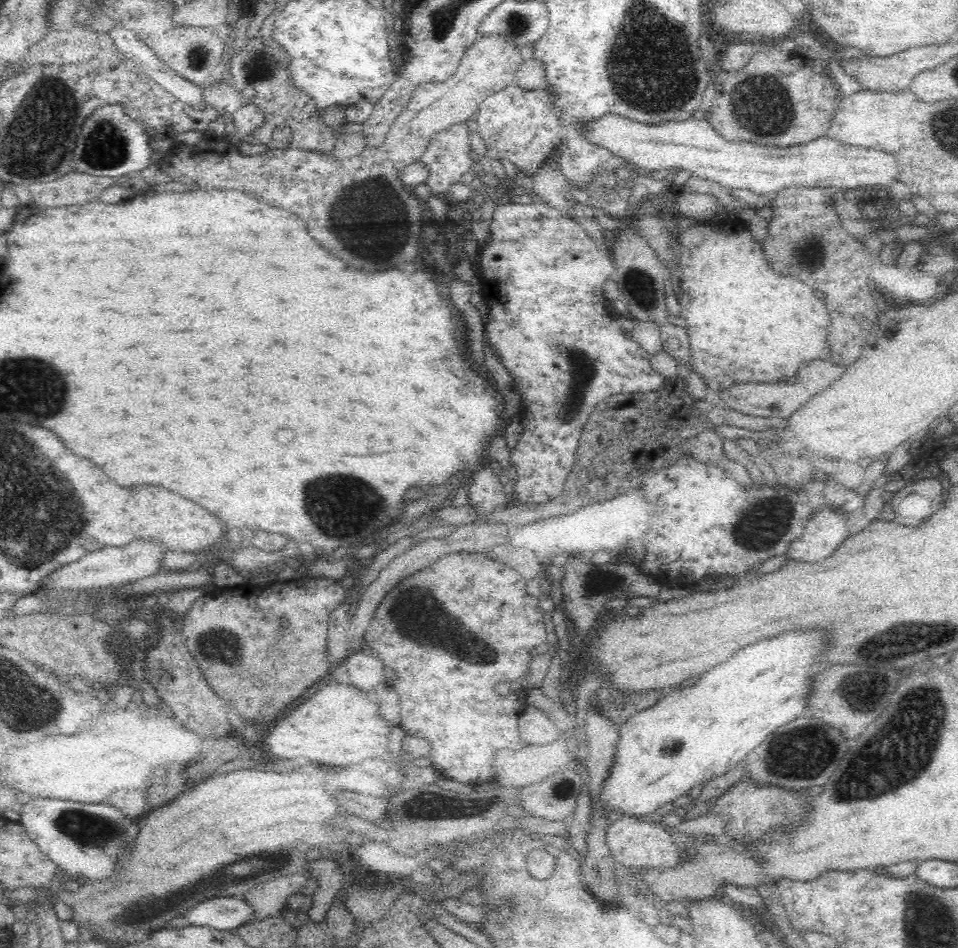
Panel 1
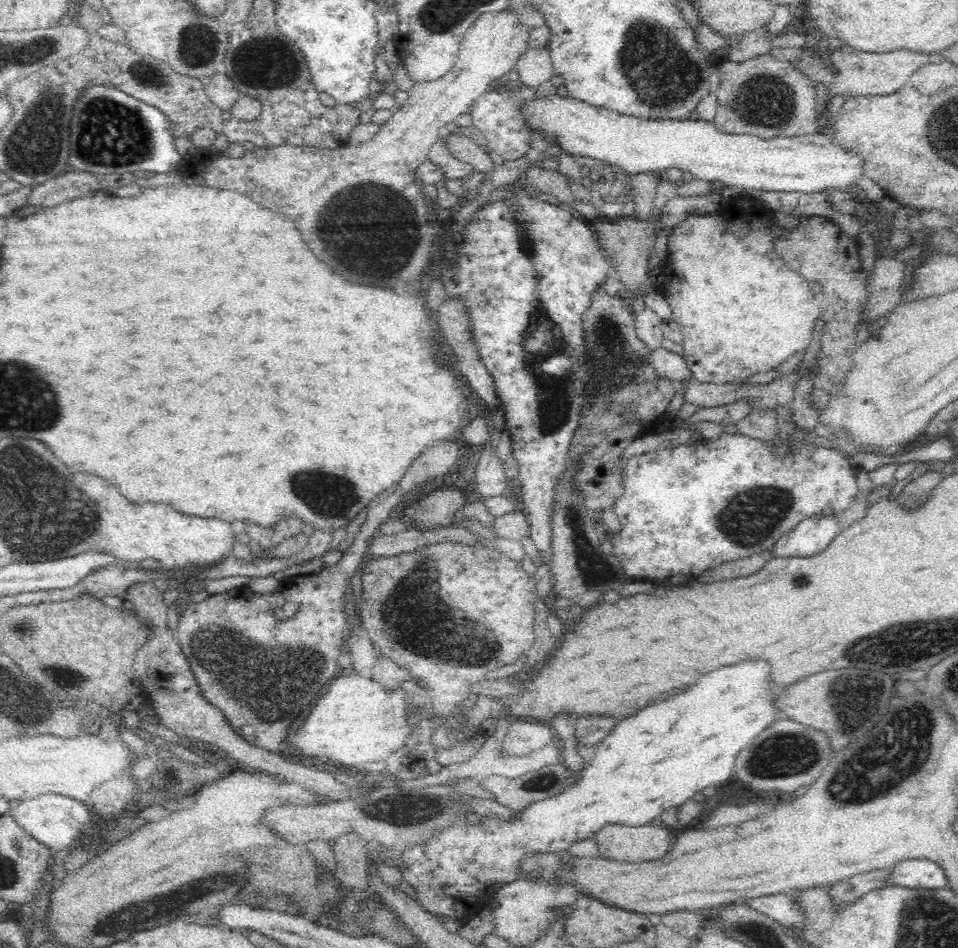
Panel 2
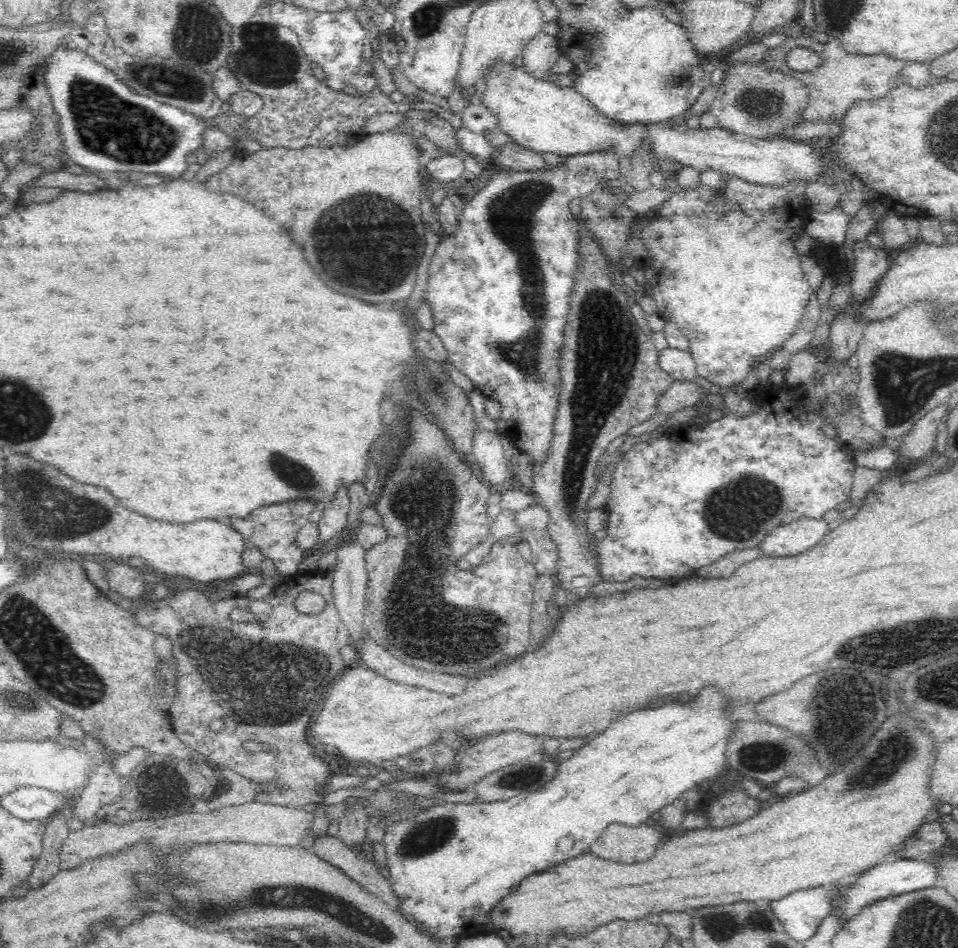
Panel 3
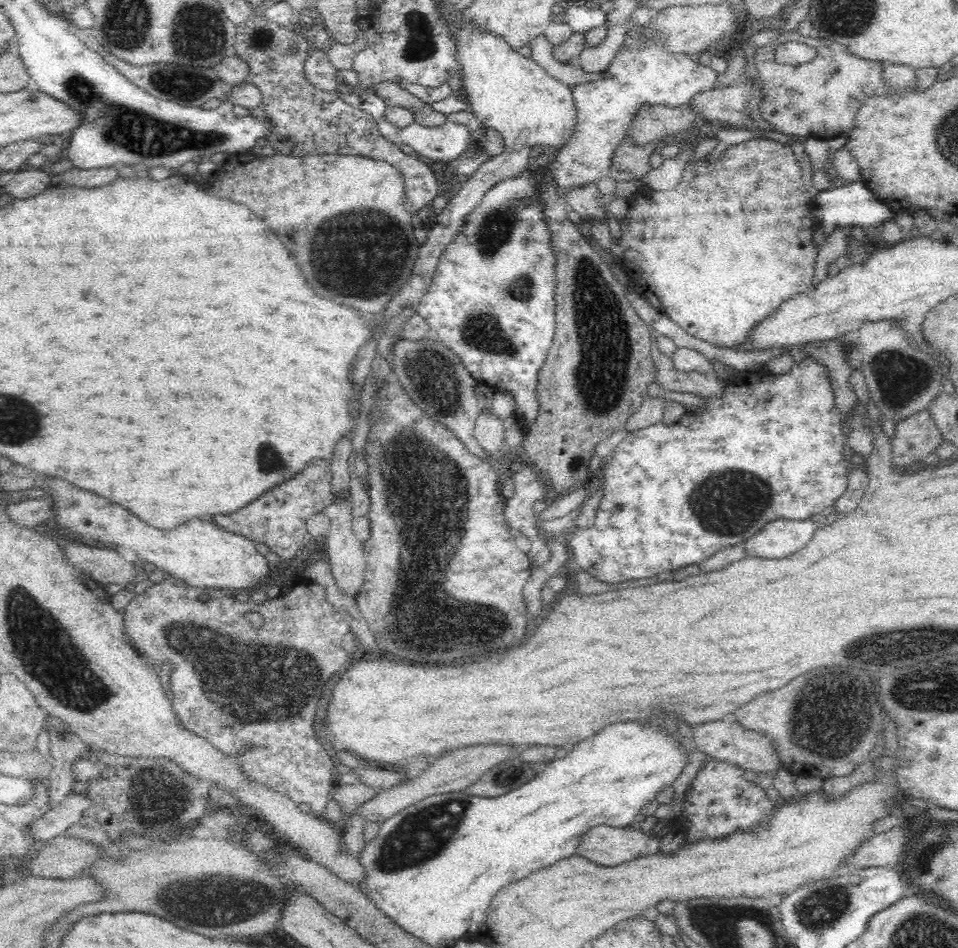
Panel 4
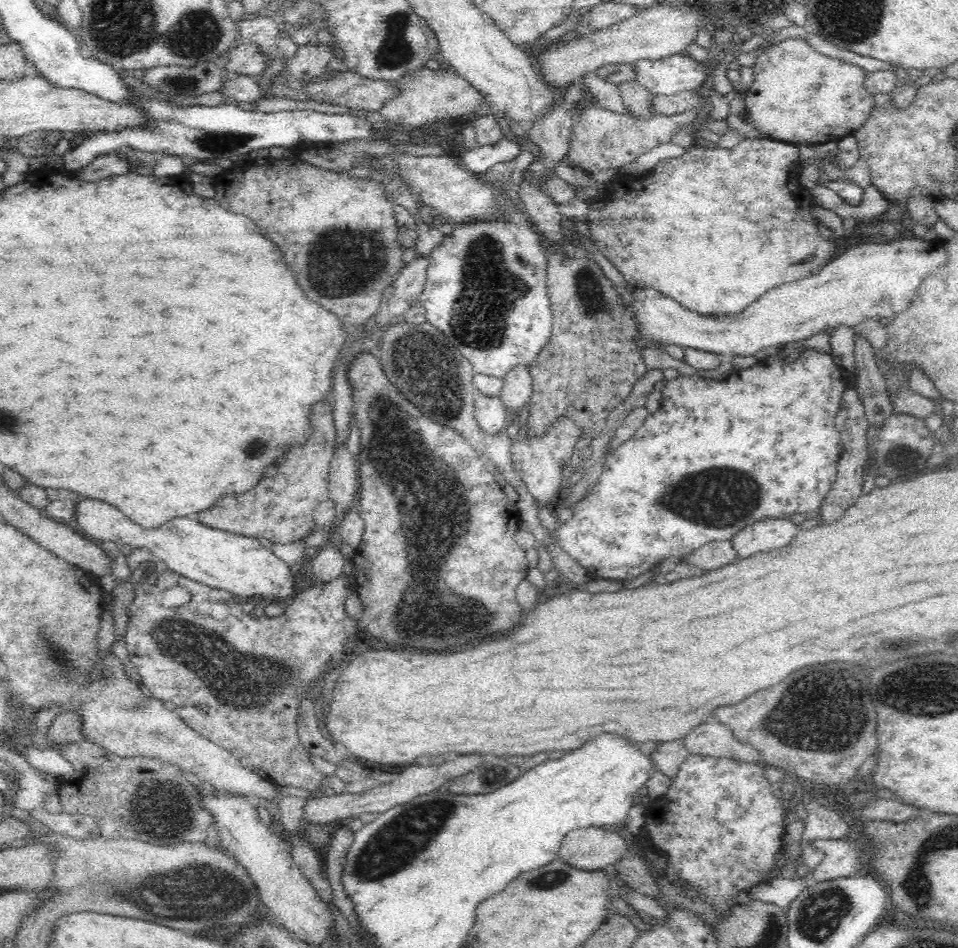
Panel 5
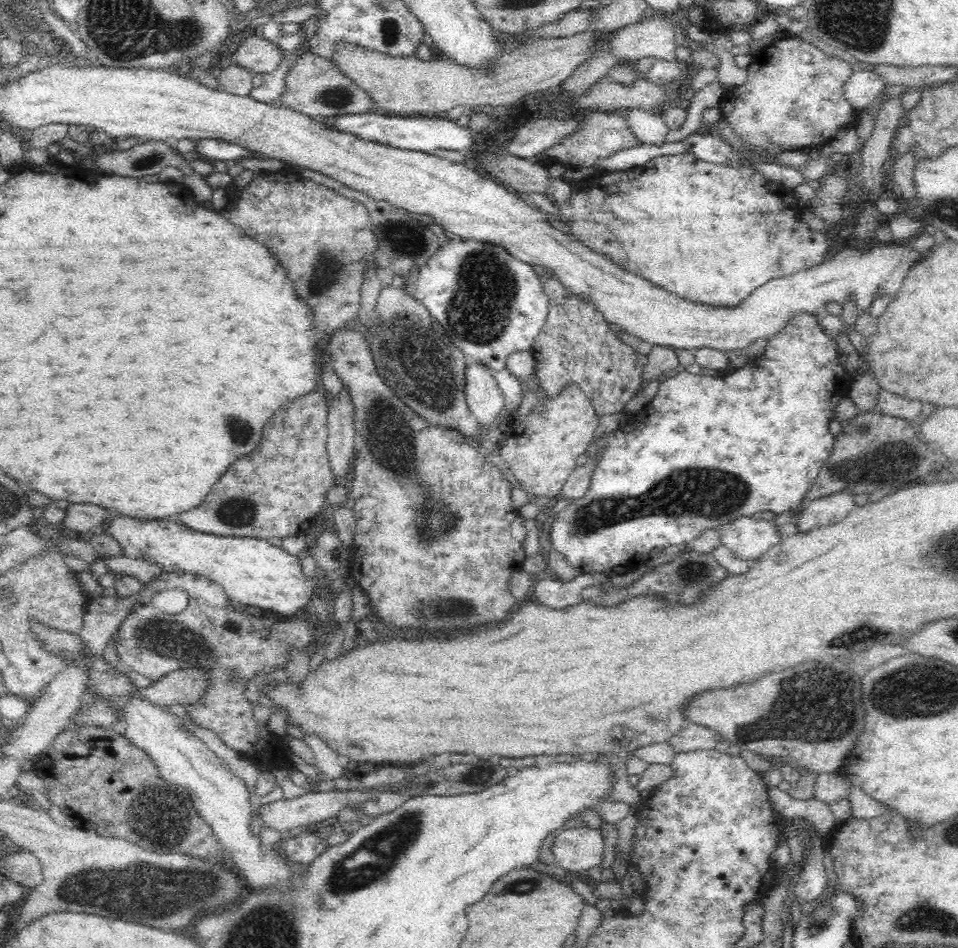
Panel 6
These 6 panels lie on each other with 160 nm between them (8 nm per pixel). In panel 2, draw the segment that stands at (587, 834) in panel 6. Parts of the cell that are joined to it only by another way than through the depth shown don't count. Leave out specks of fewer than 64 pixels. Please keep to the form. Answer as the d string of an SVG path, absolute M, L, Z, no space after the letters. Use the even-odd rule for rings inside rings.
M608 823L595 834L598 850L604 858L637 863L666 856L674 837L662 824L626 826Z

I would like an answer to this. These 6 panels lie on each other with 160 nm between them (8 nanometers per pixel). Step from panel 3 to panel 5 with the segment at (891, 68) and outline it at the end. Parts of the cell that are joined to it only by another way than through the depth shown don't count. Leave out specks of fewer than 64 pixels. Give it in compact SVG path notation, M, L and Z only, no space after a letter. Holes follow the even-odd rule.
M801 37L787 38L784 41L777 42L776 44L767 47L762 51L762 54L757 56L751 69L753 69L755 79L746 91L747 99L745 100L745 108L747 113L743 118L750 122L756 130L759 130L765 137L769 137L770 139L786 141L798 145L804 143L813 145L824 144L824 142L837 142L842 137L854 135L859 129L859 126L862 126L862 123L869 117L869 114L875 105L874 95L868 93L868 91L864 89L864 80L866 80L866 76L868 75L867 71L850 62L845 62L838 58L831 58L817 52L806 39Z

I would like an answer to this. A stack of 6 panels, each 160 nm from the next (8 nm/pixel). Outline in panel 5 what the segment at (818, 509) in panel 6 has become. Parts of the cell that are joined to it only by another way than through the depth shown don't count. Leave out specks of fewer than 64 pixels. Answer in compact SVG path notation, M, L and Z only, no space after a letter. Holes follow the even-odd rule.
M851 394L846 395L840 405L841 407L835 418L835 428L840 433L841 443L845 450L843 450L837 464L837 476L834 480L834 486L830 488L828 496L822 500L819 515L820 524L833 523L842 518L843 514L861 497L862 485L864 484L862 471L868 459L866 434L870 428L865 415L865 408L860 398Z

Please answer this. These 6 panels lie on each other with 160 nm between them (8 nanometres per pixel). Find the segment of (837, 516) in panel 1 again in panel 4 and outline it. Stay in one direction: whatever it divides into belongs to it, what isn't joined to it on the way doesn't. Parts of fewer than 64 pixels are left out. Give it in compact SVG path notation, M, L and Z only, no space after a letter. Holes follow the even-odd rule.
M811 519L774 520L744 542L744 550L754 557L784 558L806 546L820 526L820 523Z

